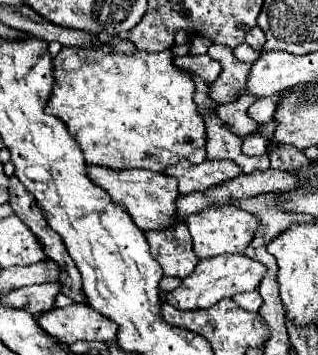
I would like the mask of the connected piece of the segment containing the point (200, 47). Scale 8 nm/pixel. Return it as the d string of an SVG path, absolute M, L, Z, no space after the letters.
M193 37L191 39L189 55L203 55L203 53L207 53L209 47L211 47L211 41L209 39L205 39L205 37Z

